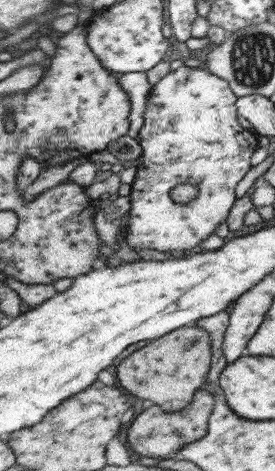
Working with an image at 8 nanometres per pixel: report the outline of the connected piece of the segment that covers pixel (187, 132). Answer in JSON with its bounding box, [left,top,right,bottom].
[124,68,258,253]

